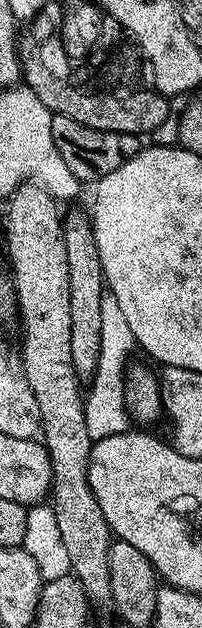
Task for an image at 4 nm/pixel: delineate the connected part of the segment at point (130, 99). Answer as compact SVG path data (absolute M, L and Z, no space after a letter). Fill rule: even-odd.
M22 37L19 42L20 61L23 69L23 82L28 89L35 92L35 96L39 96L39 100L43 100L43 104L47 104L47 108L54 114L62 114L63 116L71 116L71 120L79 120L79 124L87 124L87 128L99 128L103 132L127 132L128 134L136 134L138 136L149 136L155 128L159 128L159 124L163 124L163 120L167 120L171 116L169 110L170 99L166 95L158 94L156 89L149 90L133 90L130 94L92 94L89 90L80 90L77 86L68 86L63 79L58 76L54 70L41 66L41 60L37 55L38 43L32 42L31 39Z

